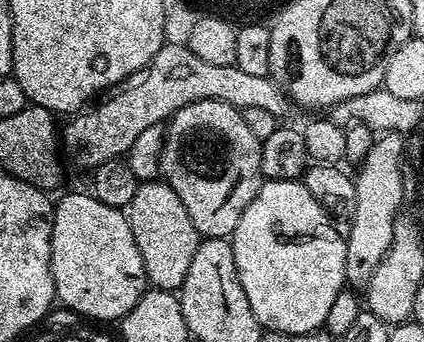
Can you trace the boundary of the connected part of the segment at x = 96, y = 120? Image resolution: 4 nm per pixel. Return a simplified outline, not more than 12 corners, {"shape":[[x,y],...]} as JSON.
{"shape":[[164,43],[142,76],[72,116],[77,168],[120,160],[141,131],[213,99],[280,119],[270,76]]}

